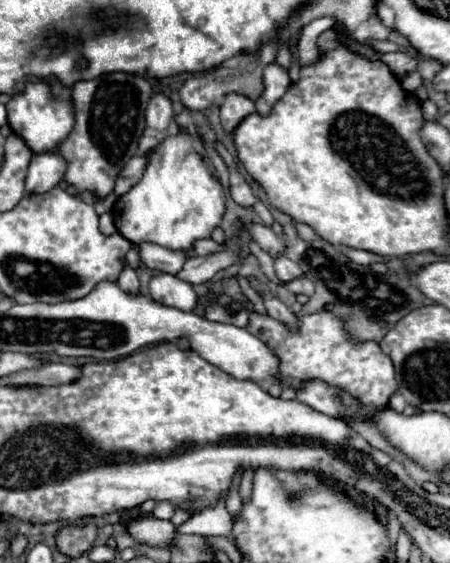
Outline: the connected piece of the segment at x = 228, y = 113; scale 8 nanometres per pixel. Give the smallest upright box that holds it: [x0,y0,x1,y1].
[221,94,255,132]

